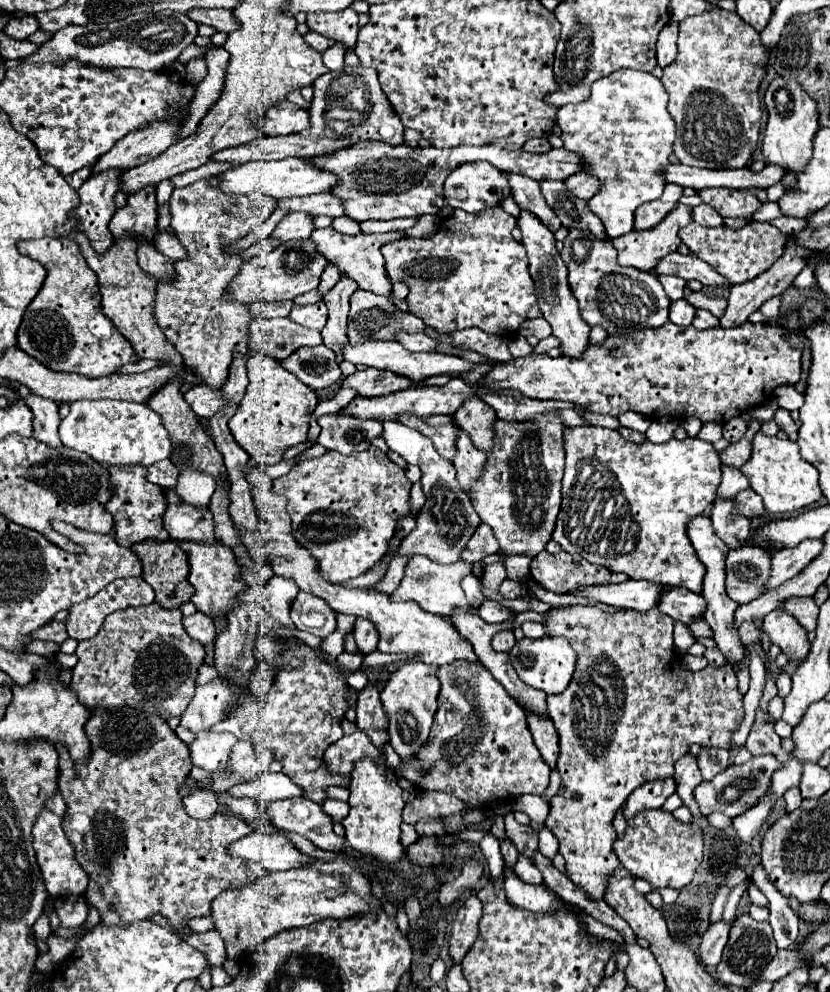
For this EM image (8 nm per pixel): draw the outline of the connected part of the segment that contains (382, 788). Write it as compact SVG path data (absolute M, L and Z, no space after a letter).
M362 758L356 762L356 768L352 770L352 782L350 782L350 814L342 820L346 828L346 840L348 844L366 854L376 858L378 862L384 862L388 866L398 864L404 856L404 846L400 844L400 826L402 826L402 788L398 786L396 774L382 768L370 758Z

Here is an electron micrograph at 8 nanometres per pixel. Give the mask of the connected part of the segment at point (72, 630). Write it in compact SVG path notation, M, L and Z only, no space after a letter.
M120 578L110 582L104 590L100 590L96 596L76 604L70 608L68 620L66 620L66 628L68 628L68 636L76 638L76 640L86 640L96 636L96 632L100 630L104 618L116 610L124 610L130 606L142 606L142 604L152 604L154 602L154 590L148 582L144 582L142 578Z

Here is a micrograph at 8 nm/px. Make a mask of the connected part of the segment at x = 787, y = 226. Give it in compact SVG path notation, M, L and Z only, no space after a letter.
M776 218L772 220L772 226L776 226L780 232L784 234L790 234L790 232L800 232L800 230L806 230L808 226L808 220L806 218Z

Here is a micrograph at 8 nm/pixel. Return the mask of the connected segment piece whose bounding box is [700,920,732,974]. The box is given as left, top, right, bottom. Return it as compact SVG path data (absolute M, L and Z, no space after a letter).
M718 920L714 922L706 934L702 936L702 944L700 944L700 960L704 964L704 968L714 974L716 966L720 964L720 956L722 956L722 950L728 942L728 932L730 932L730 924L732 922L724 922L724 920Z

